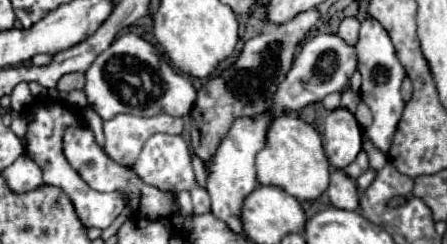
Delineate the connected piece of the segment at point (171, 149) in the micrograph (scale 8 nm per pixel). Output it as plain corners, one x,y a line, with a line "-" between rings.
154,134
146,140
138,160
134,162
132,170
150,186
156,186
160,190
170,190
174,194
188,190
192,194
192,202
194,202
194,212
196,214
204,214
210,208
210,196
208,190
198,186
196,176
194,176
194,168
190,162
190,148
186,144
186,140
182,136
172,136
172,134

